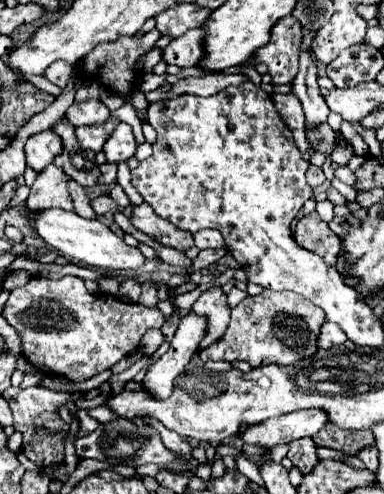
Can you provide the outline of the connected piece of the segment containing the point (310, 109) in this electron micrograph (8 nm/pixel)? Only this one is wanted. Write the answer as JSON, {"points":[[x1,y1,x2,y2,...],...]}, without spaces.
{"points":[[308,49,300,51,300,71,292,81,292,95,296,95,298,101,302,103,308,127,316,127,326,121,330,109,324,97,320,95,316,61,312,61,312,53]]}

